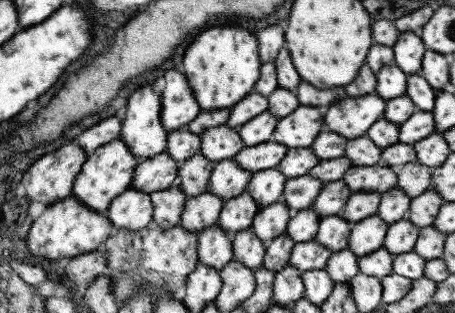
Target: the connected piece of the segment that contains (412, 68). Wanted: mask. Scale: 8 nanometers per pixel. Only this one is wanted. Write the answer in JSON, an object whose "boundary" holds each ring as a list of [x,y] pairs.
{"boundary":[[[399,32],[396,42],[391,46],[393,63],[404,74],[416,74],[421,69],[424,44],[418,33]]]}

